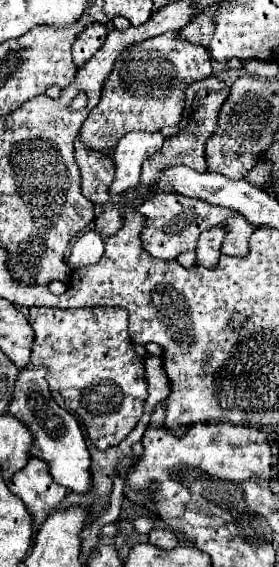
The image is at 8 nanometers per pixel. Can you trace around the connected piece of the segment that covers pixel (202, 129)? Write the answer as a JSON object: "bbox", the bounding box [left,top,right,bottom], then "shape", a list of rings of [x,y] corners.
{"bbox":[140,89,230,185],"shape":[[[222,89],[222,91],[198,91],[196,93],[196,99],[194,99],[194,113],[192,113],[192,123],[178,131],[176,135],[168,137],[162,145],[162,149],[152,155],[150,159],[146,159],[142,163],[142,173],[140,173],[140,183],[144,185],[154,185],[154,181],[162,175],[162,171],[166,167],[174,167],[174,165],[186,165],[198,173],[204,173],[206,171],[206,159],[204,159],[204,147],[206,147],[206,141],[214,135],[216,127],[218,127],[218,113],[220,113],[220,107],[222,103],[228,99],[230,91],[228,89]]]}

